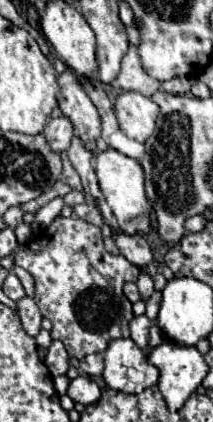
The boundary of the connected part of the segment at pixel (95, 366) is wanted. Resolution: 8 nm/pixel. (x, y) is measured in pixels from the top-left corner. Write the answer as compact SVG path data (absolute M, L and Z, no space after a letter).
M89 354L81 360L81 366L79 366L79 370L87 376L101 376L103 368L105 368L103 354Z

